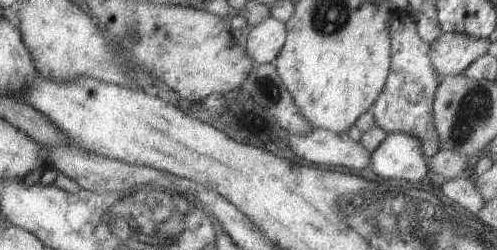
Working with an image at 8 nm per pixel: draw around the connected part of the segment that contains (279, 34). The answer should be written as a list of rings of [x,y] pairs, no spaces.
[[[267,19],[259,27],[247,33],[247,45],[243,47],[253,65],[273,63],[281,53],[287,37],[287,27],[277,19]]]

